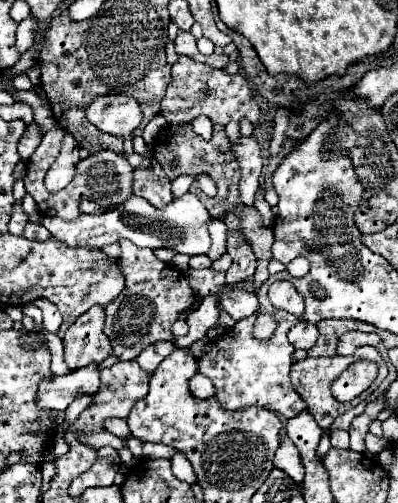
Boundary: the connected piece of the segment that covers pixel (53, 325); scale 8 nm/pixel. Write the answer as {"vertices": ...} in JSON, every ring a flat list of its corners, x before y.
{"vertices":[[40,298,40,300,36,300,36,304,42,308,42,312,44,312,44,328,48,330,48,332,58,332,60,330,60,324,62,324,62,316,60,316,60,312,58,312,58,308,54,308,54,304,52,302,48,302,48,300,44,300,44,298]]}

